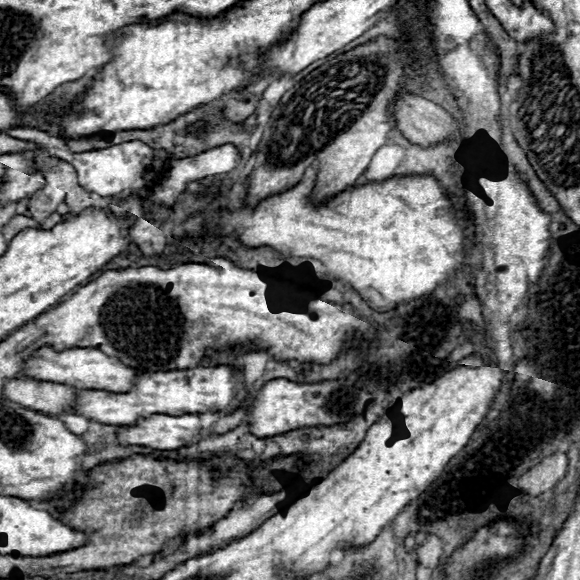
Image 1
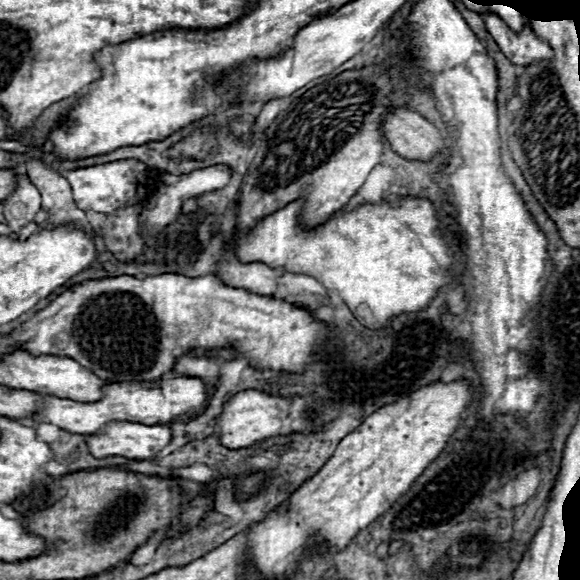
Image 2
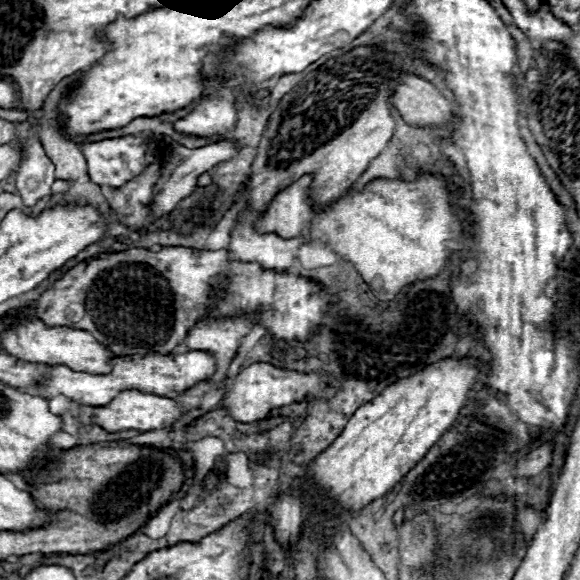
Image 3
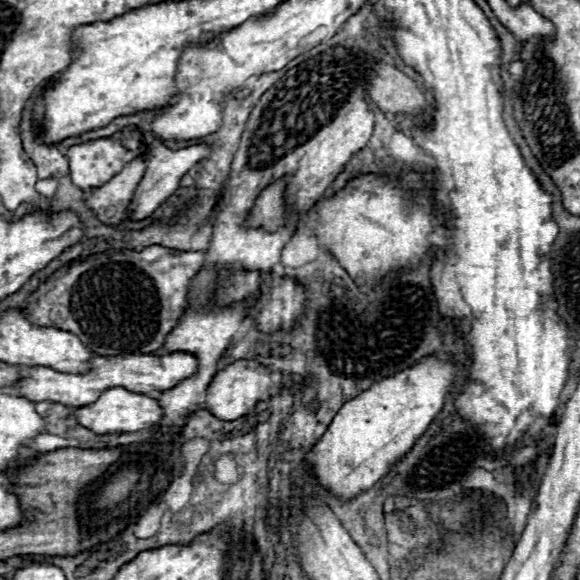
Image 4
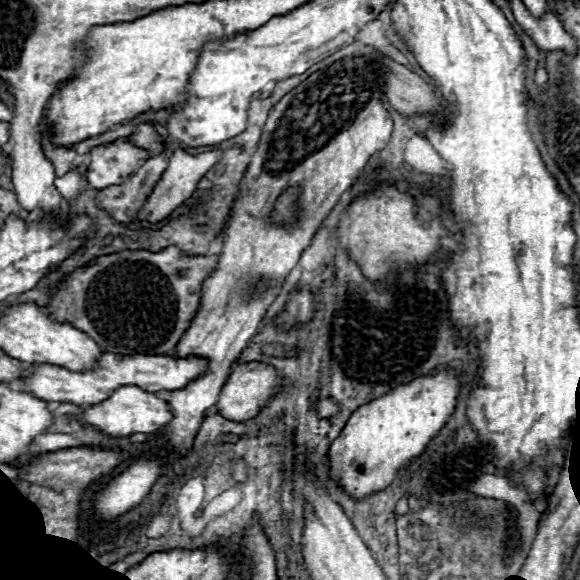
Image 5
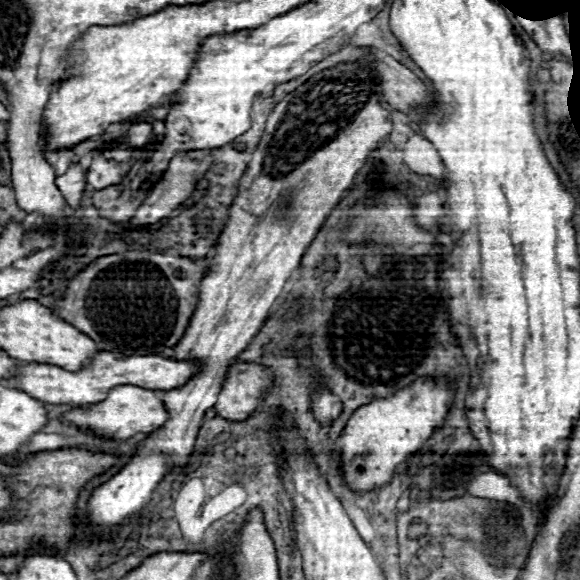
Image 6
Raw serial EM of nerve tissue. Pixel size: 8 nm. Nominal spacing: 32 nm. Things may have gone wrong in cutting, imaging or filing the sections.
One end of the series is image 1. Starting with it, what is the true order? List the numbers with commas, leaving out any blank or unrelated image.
1, 2, 3, 4, 5, 6

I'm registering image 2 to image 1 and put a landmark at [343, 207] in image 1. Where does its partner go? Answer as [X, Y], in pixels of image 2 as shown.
[337, 226]

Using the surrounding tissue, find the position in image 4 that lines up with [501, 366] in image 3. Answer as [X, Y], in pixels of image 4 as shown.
[487, 358]

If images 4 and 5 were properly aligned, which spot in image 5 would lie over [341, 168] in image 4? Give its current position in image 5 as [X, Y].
[359, 172]

